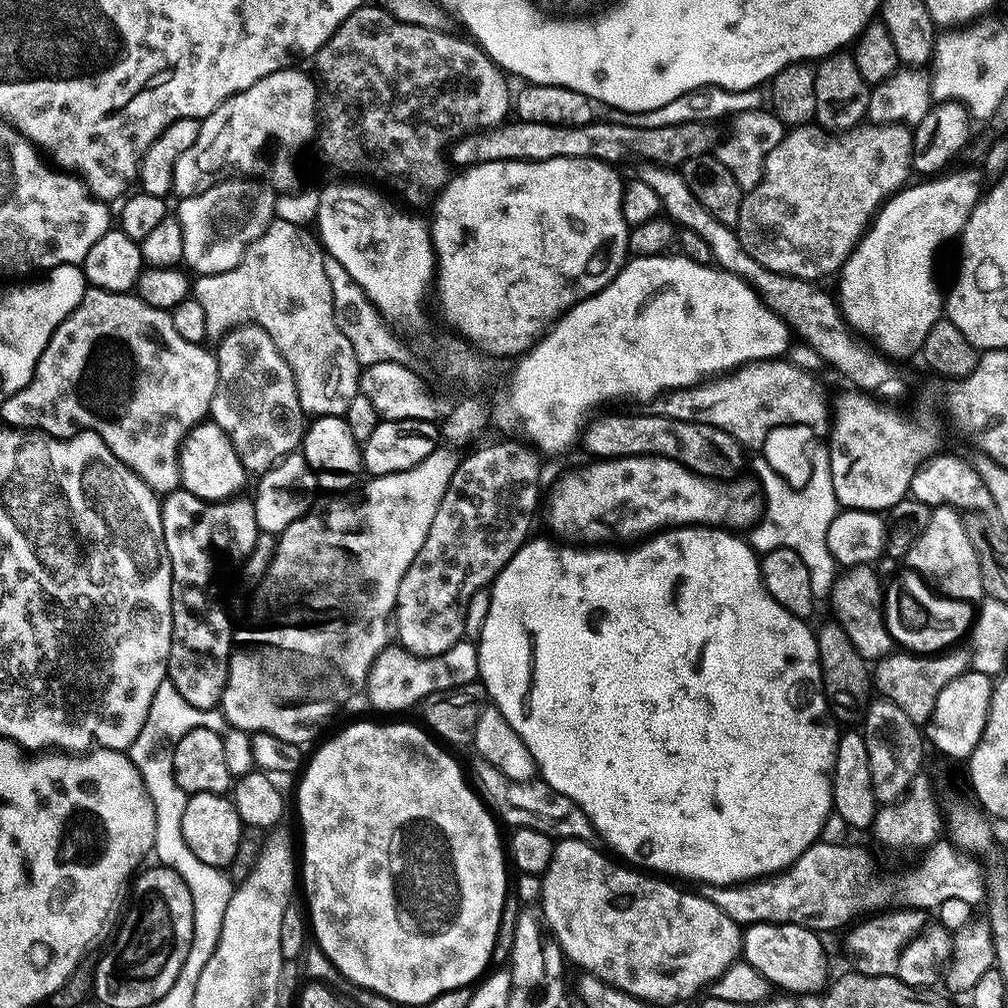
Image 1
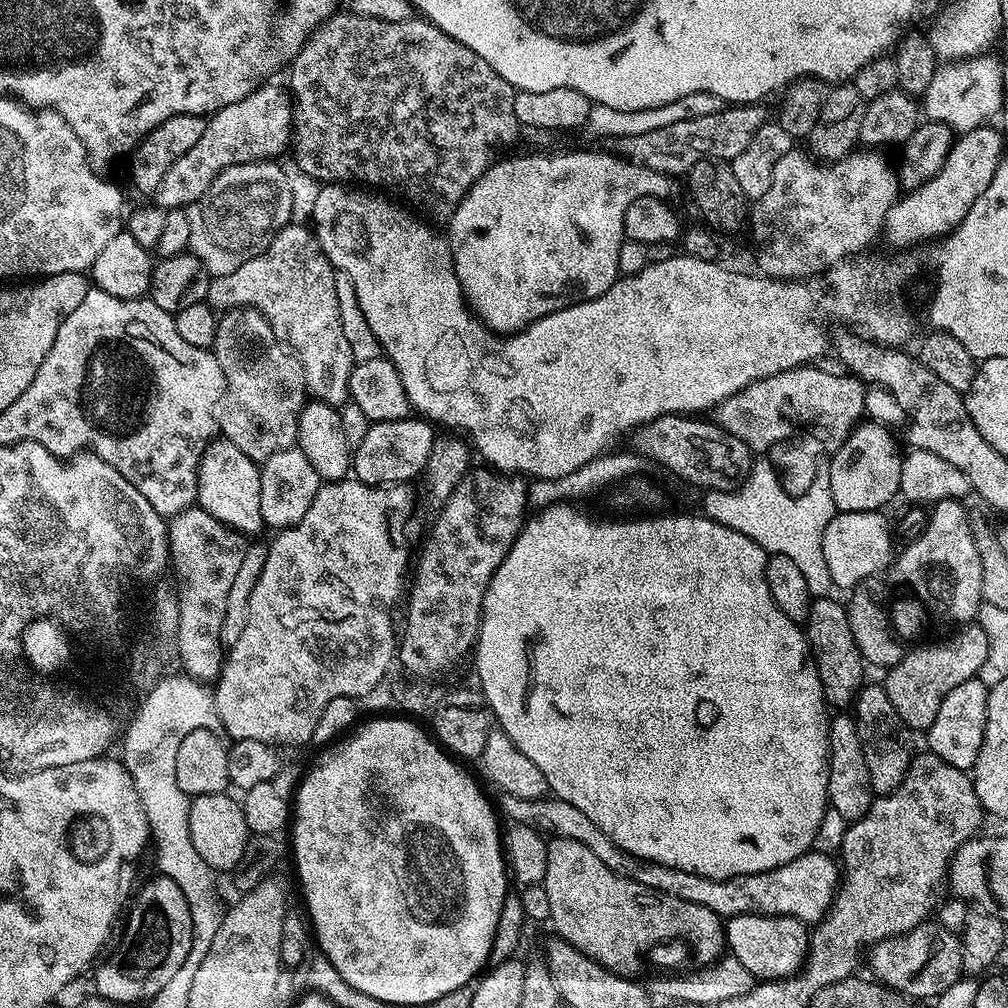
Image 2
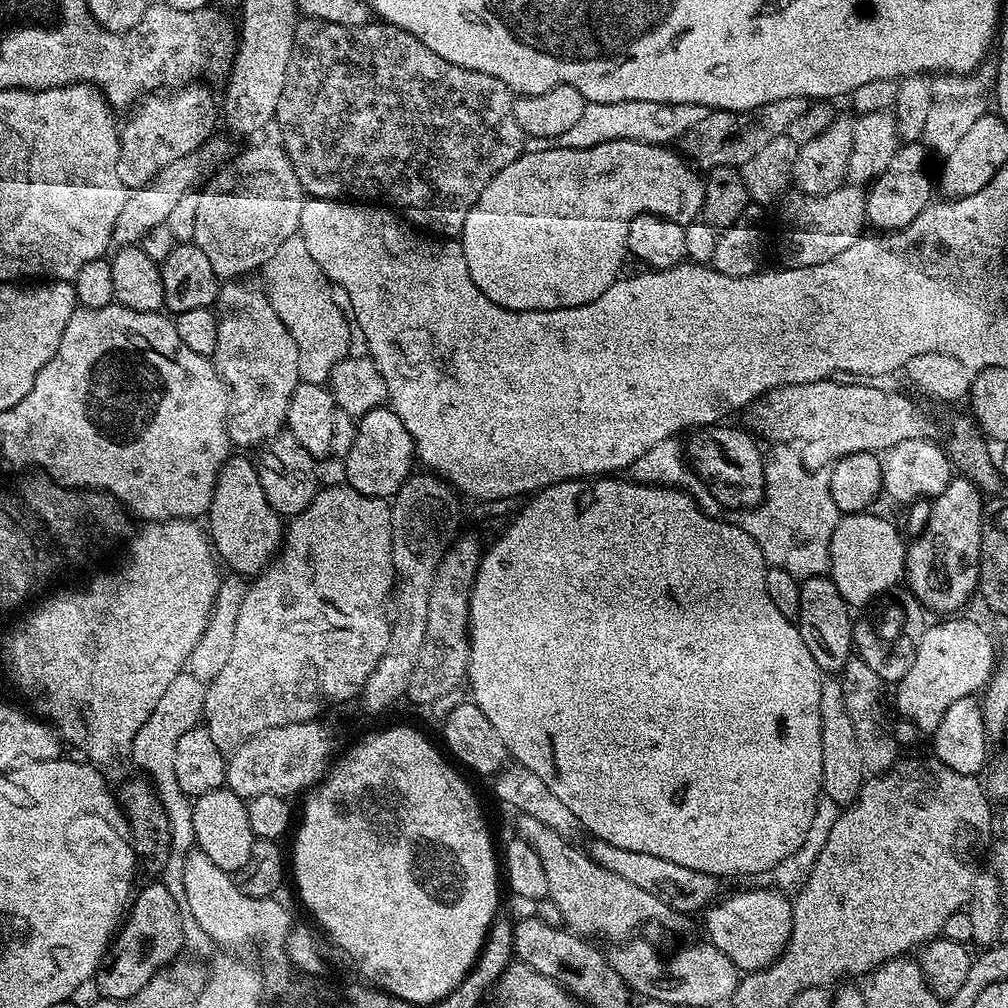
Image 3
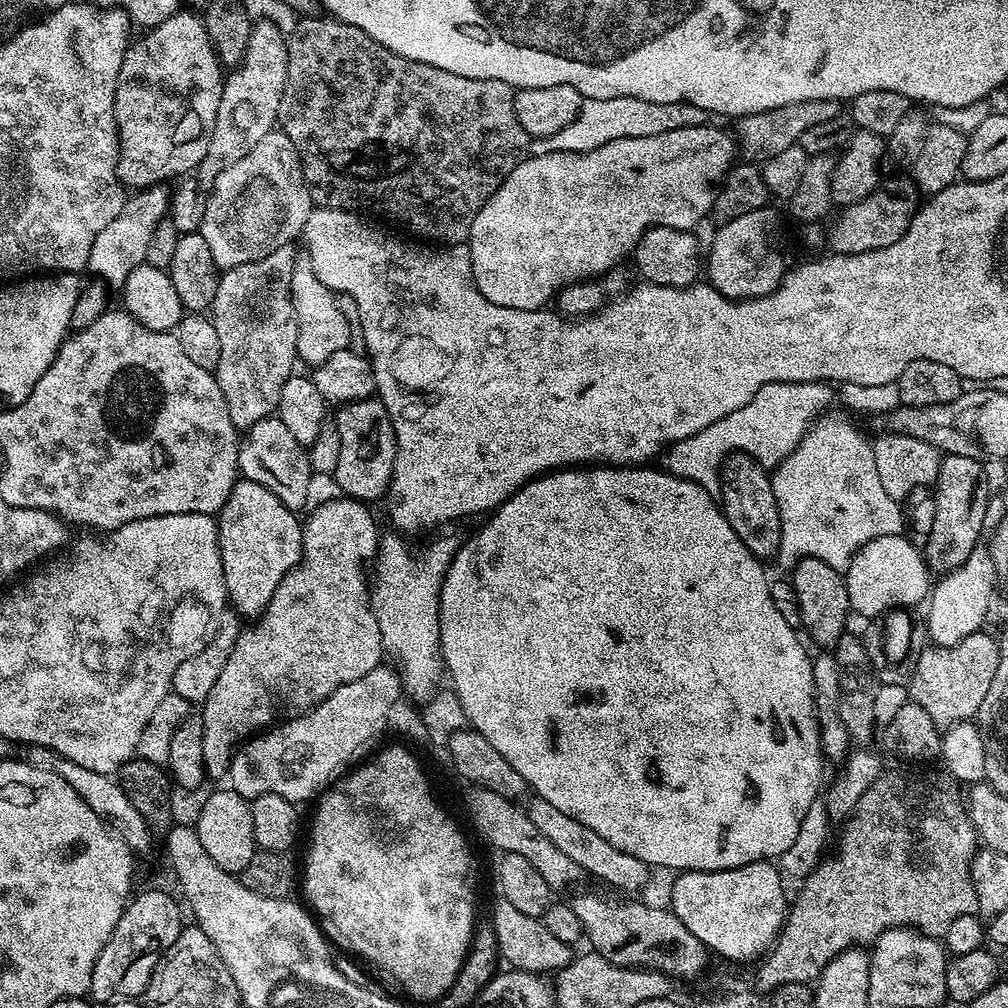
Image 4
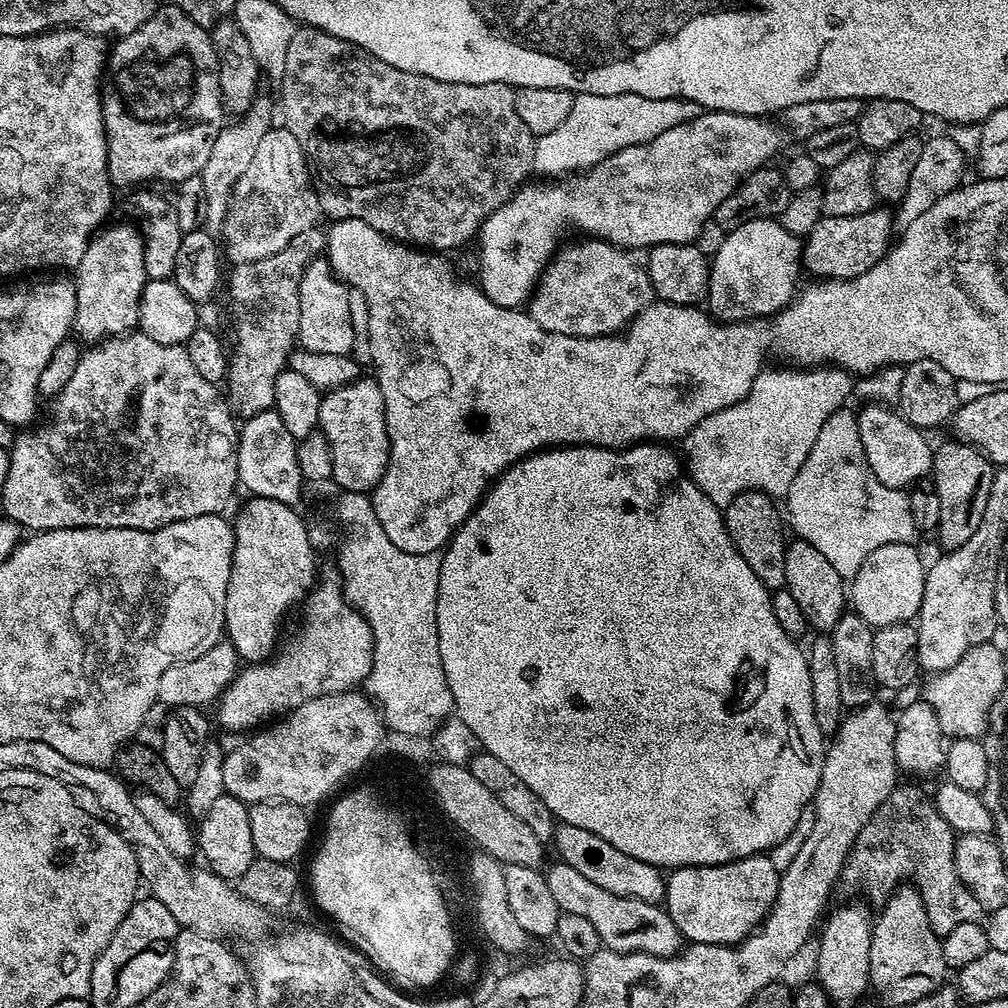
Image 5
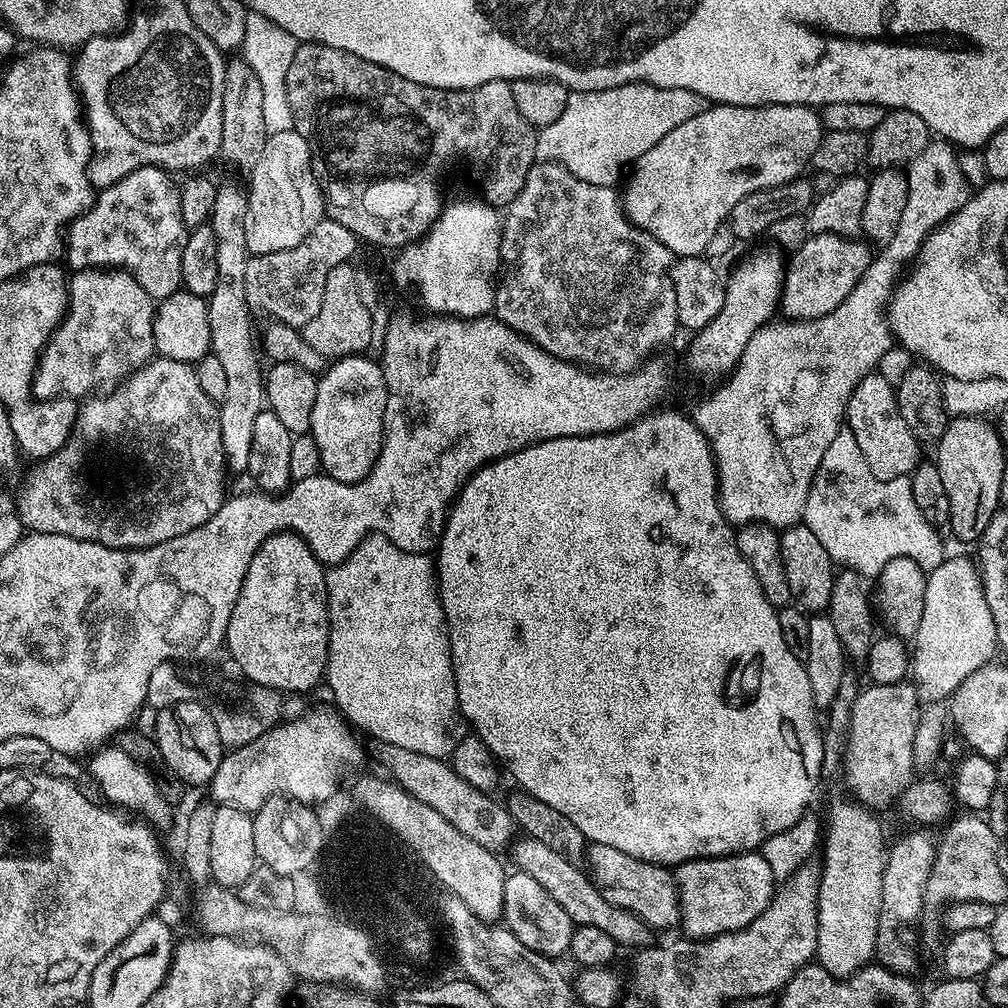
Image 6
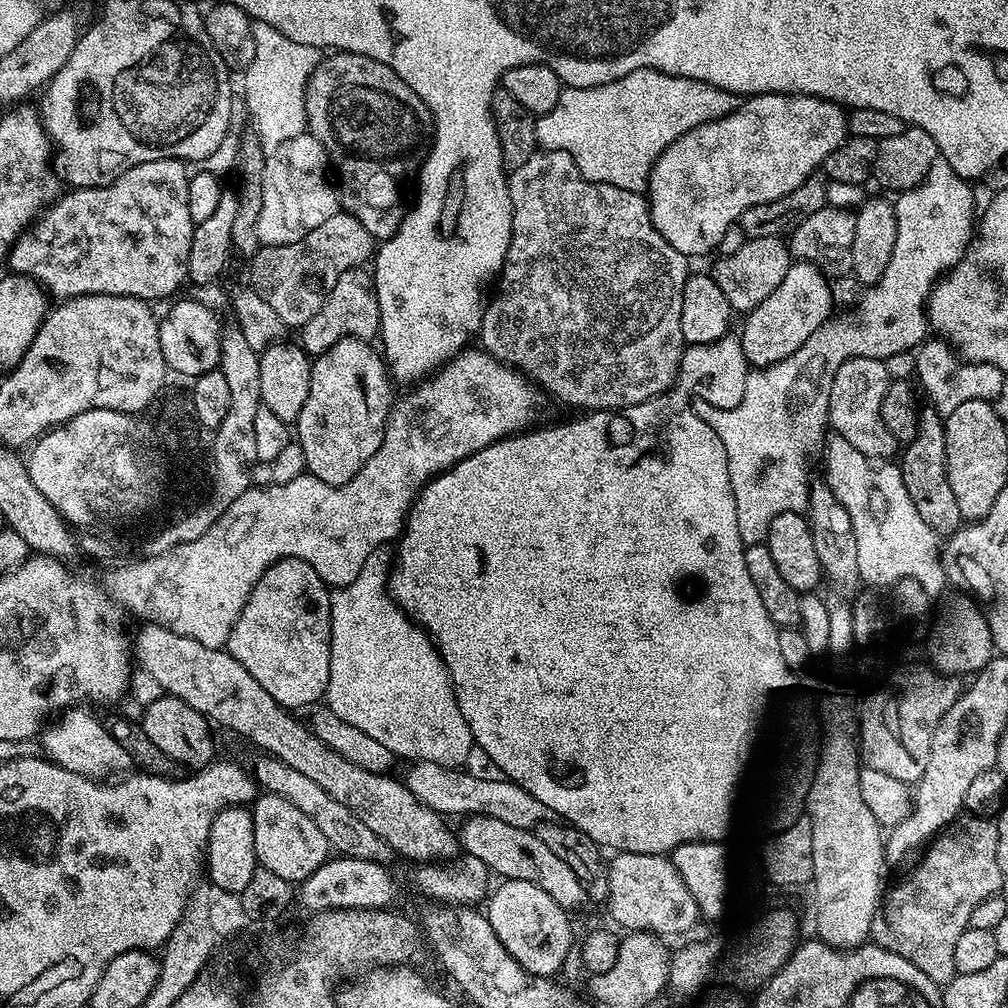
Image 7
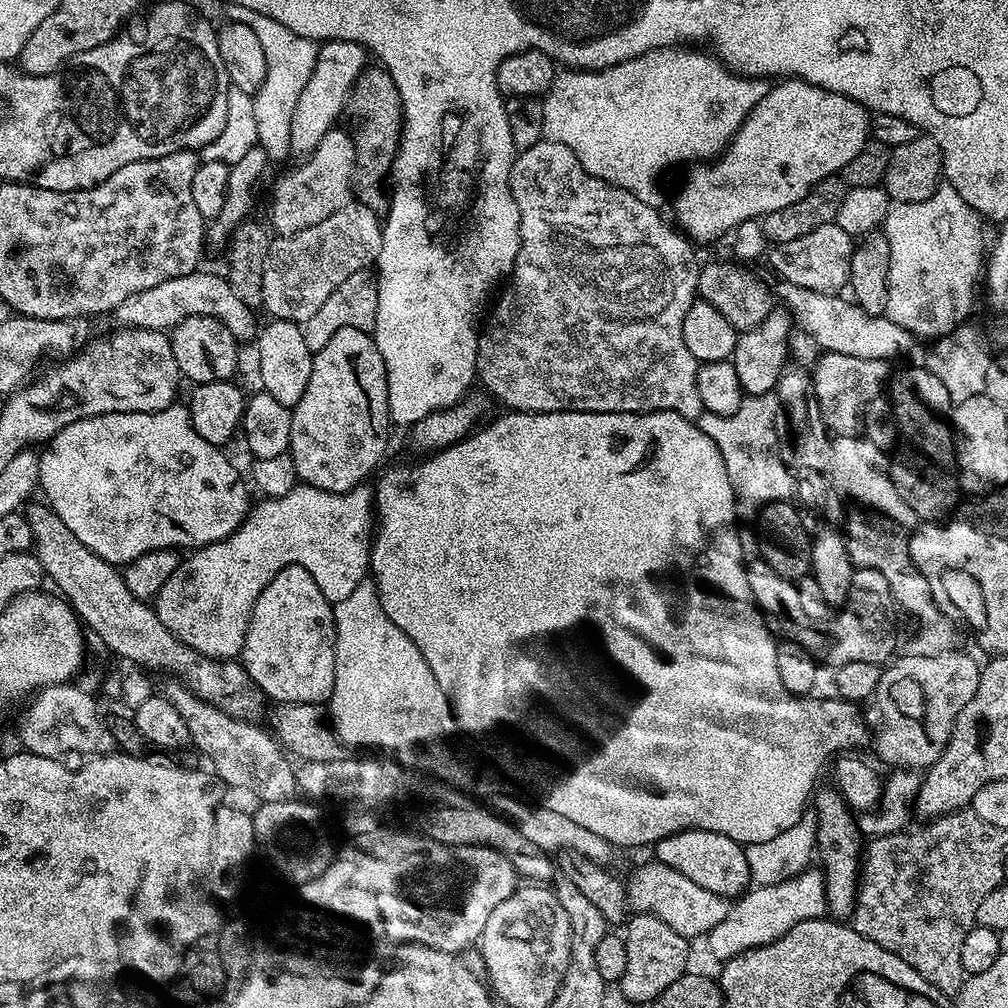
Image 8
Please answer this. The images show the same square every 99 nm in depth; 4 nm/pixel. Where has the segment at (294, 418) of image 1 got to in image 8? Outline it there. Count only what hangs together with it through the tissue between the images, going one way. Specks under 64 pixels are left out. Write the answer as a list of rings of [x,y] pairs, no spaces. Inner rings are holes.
[[[349,202],[342,206],[342,210],[330,214],[330,218],[322,218],[322,222],[306,226],[306,230],[277,235],[269,243],[266,262],[262,266],[263,311],[269,312],[269,317],[292,320],[303,325],[305,320],[309,320],[322,307],[322,302],[326,302],[326,298],[330,298],[330,294],[334,294],[334,290],[338,290],[338,286],[350,278],[350,274],[371,269],[380,257],[384,241],[382,220],[376,216],[379,216],[377,209],[367,208],[359,202]]]

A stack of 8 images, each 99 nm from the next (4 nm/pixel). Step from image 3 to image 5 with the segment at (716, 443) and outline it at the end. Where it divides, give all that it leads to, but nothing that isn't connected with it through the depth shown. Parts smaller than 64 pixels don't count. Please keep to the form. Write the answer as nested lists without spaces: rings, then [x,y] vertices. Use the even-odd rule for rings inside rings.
[[[739,492],[722,512],[724,525],[728,527],[728,533],[738,550],[738,554],[742,554],[742,558],[746,558],[746,566],[750,566],[750,570],[754,570],[754,574],[758,574],[760,581],[769,590],[783,589],[786,582],[786,562],[784,561],[784,549],[786,547],[784,528],[786,532],[786,524],[782,519],[781,509],[779,512],[776,509],[776,504],[777,501],[764,492]]]

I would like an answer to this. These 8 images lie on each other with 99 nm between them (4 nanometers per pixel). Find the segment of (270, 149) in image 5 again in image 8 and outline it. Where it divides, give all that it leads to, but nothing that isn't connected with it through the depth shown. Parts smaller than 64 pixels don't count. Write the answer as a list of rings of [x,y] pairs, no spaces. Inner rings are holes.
[[[333,126],[318,142],[318,146],[313,152],[307,153],[306,158],[284,181],[280,184],[280,193],[276,196],[276,205],[272,208],[272,224],[280,234],[306,230],[306,226],[314,226],[322,222],[322,218],[330,218],[342,206],[346,206],[354,196],[354,173],[356,170],[356,147],[351,135],[347,131],[343,132],[340,126]]]

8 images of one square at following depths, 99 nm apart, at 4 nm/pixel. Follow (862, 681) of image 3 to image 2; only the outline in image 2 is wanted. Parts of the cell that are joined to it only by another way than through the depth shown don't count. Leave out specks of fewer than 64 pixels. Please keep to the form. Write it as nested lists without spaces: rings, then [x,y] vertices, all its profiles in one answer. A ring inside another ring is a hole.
[[[868,682],[861,687],[856,694],[855,708],[854,719],[862,742],[862,754],[866,758],[866,770],[870,770],[870,786],[876,796],[885,796],[902,783],[912,765],[914,733],[904,727],[902,718],[898,718],[898,710],[894,710],[894,702],[890,702],[886,690],[879,683]]]

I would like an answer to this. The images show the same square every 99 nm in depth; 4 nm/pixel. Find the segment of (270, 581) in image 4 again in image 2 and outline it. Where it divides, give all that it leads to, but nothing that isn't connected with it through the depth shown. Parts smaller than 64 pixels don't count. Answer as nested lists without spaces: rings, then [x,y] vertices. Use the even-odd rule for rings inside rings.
[[[216,438],[204,449],[204,457],[198,466],[196,498],[199,507],[205,508],[211,516],[218,518],[218,522],[245,537],[256,538],[260,531],[265,531],[260,501],[260,468],[257,461],[246,458],[246,454],[242,454],[234,442]]]

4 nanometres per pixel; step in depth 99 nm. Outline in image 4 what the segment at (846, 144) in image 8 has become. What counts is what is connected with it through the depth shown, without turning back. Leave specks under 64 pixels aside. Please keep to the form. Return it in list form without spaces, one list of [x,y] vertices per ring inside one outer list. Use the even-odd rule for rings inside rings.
[[[679,128],[666,134],[650,134],[650,138],[618,138],[614,142],[606,142],[606,146],[598,146],[589,152],[551,152],[541,156],[529,155],[528,160],[521,159],[505,176],[498,190],[476,212],[472,228],[468,231],[468,253],[472,259],[472,280],[490,302],[503,308],[517,308],[535,312],[543,309],[544,304],[553,299],[561,288],[581,283],[589,278],[603,277],[605,272],[613,271],[624,255],[631,253],[639,242],[640,236],[647,228],[657,224],[671,228],[695,229],[696,223],[712,211],[712,203],[716,197],[717,187],[724,183],[728,169],[732,167],[738,156],[738,144],[731,131],[723,132],[720,128]]]

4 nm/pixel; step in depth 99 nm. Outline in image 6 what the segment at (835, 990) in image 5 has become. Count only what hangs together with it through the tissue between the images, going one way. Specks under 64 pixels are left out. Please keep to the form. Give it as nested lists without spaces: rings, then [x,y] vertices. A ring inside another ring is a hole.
[[[855,799],[836,800],[828,808],[828,820],[826,816],[826,827],[822,832],[822,856],[824,860],[820,864],[820,889],[818,890],[818,946],[816,947],[815,959],[832,976],[845,977],[853,976],[858,969],[865,967],[875,957],[876,935],[878,934],[878,922],[880,921],[880,911],[882,910],[882,874],[884,873],[884,861],[886,859],[886,843],[884,844],[884,828],[880,825],[880,820],[875,811],[865,808],[863,804]]]

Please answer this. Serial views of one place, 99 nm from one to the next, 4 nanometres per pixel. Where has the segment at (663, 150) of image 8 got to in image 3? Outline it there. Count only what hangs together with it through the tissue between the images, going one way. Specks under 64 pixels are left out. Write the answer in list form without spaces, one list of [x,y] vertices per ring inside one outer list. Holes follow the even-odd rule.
[[[631,100],[630,102],[610,102],[609,104],[585,103],[582,119],[566,130],[554,141],[557,148],[593,148],[602,142],[615,140],[633,140],[643,144],[671,145],[679,141],[690,126],[698,126],[702,118],[706,118],[709,108],[701,104],[682,102],[681,104],[663,104],[662,102],[646,102]]]

